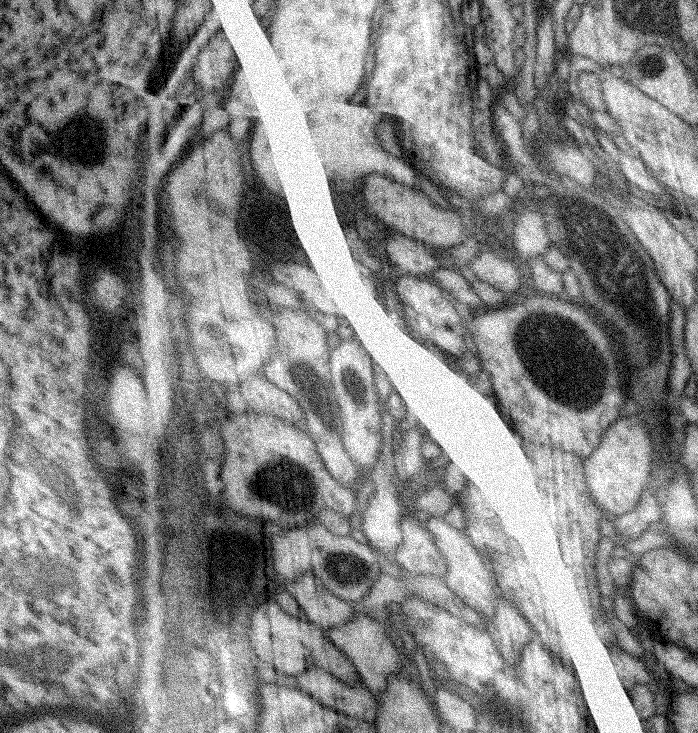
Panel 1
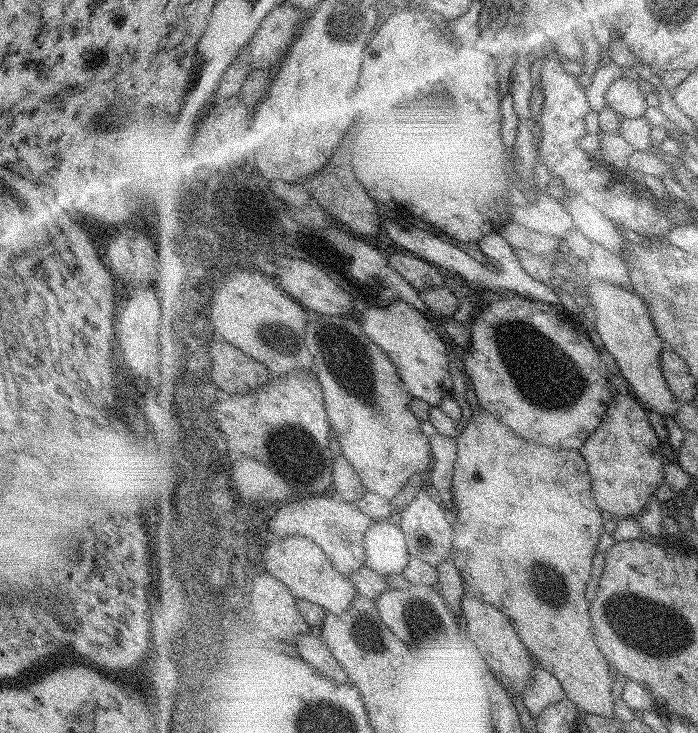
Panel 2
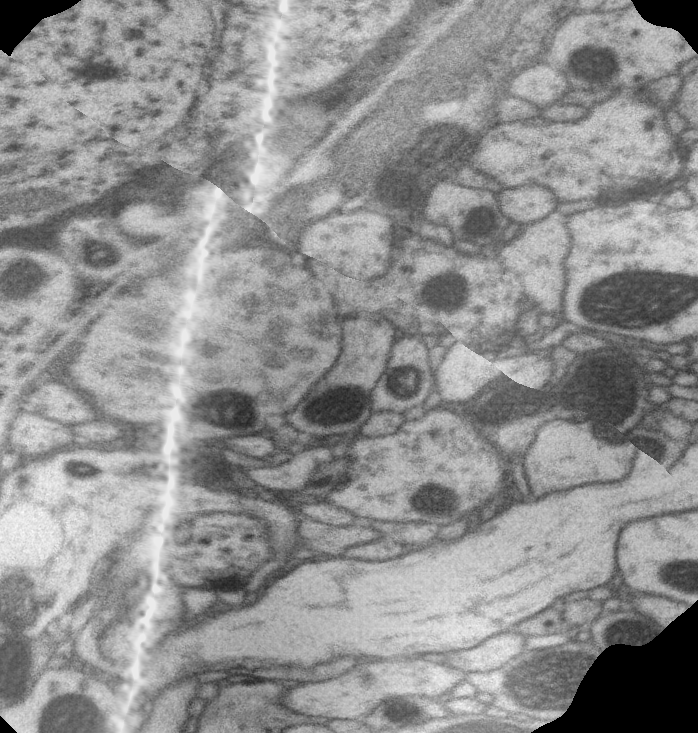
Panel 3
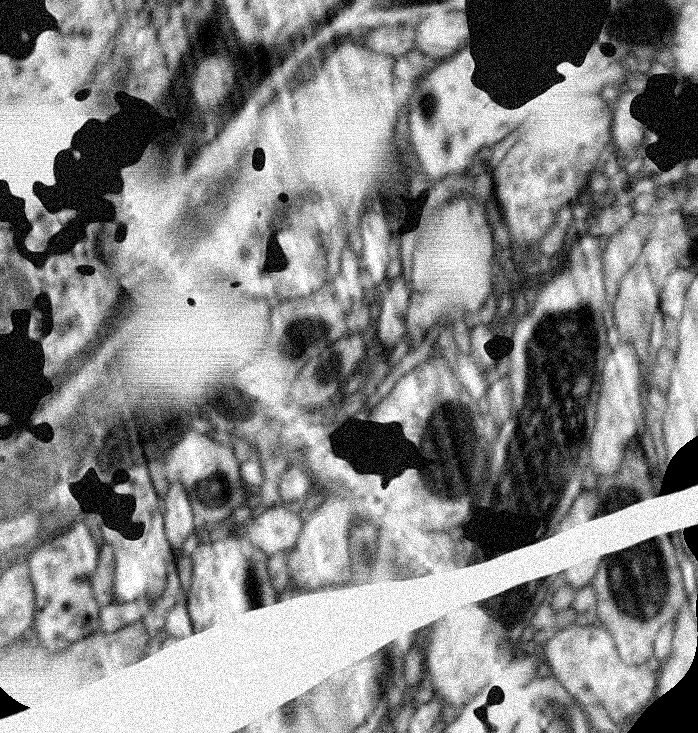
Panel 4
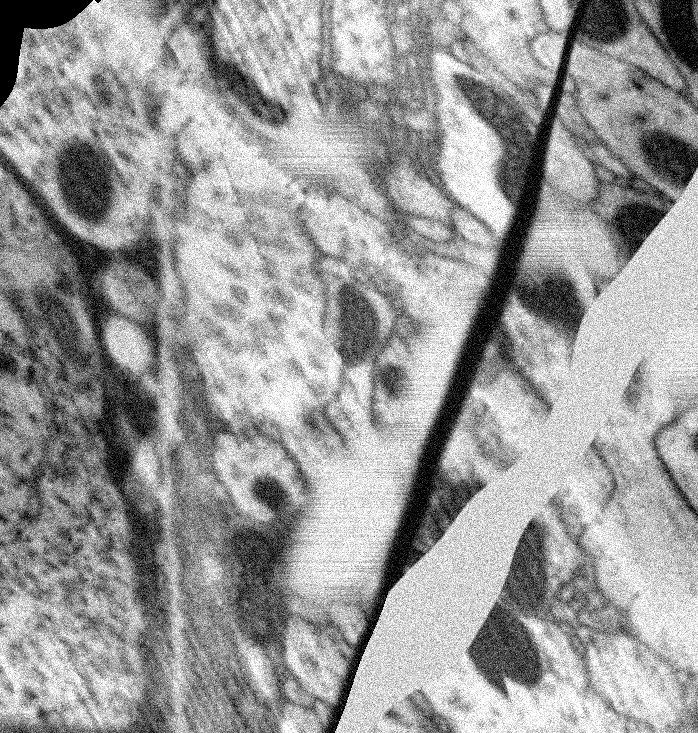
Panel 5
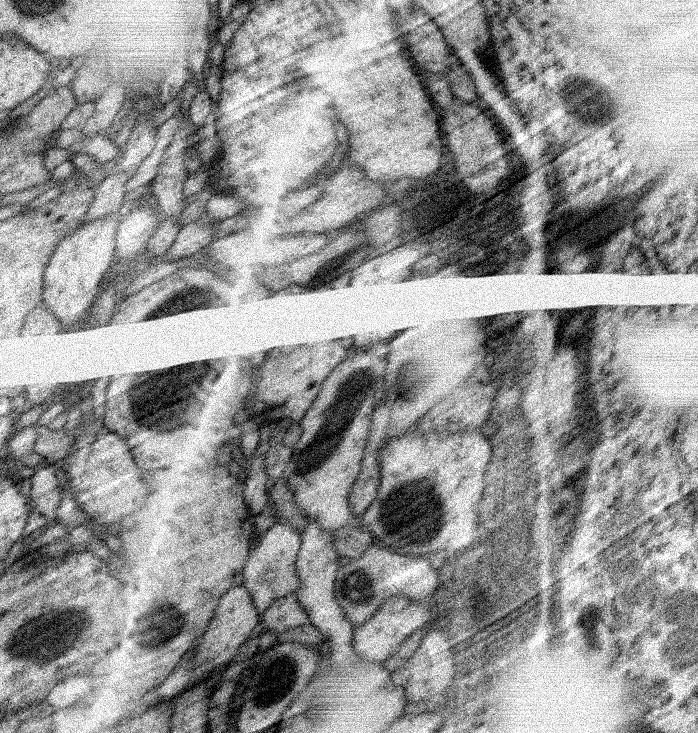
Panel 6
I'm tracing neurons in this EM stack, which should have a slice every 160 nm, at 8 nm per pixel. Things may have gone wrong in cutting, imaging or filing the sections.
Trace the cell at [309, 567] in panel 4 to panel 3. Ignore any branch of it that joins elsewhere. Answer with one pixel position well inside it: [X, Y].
[472, 366]

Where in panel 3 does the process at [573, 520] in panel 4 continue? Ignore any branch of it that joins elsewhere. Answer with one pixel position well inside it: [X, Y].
[496, 652]

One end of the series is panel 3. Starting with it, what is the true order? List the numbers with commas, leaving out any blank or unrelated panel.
3, 5, 4, 1, 6, 2

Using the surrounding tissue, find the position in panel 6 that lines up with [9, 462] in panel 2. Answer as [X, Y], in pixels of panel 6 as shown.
[697, 497]

